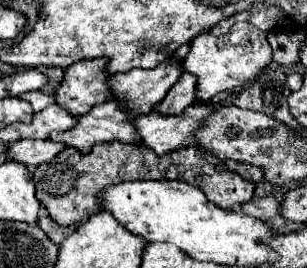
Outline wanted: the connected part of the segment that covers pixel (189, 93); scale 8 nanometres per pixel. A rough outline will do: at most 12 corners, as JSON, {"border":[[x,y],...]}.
{"border":[[185,72],[157,104],[161,114],[181,116],[191,106],[197,76]]}

